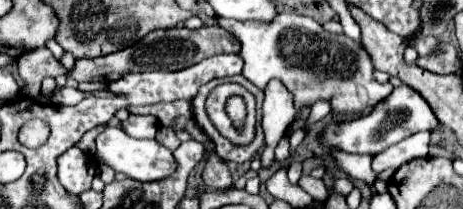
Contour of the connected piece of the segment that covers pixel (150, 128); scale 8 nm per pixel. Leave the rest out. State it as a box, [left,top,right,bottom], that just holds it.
[123,115,159,139]

